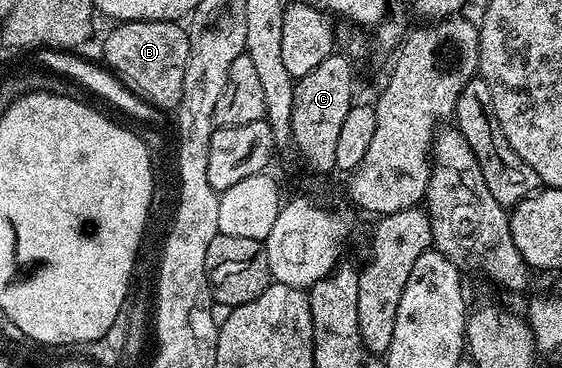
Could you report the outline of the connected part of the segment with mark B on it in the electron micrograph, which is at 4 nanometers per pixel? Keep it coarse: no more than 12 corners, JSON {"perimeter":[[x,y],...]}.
{"perimeter":[[121,21],[103,64],[147,105],[182,99],[187,28]]}

